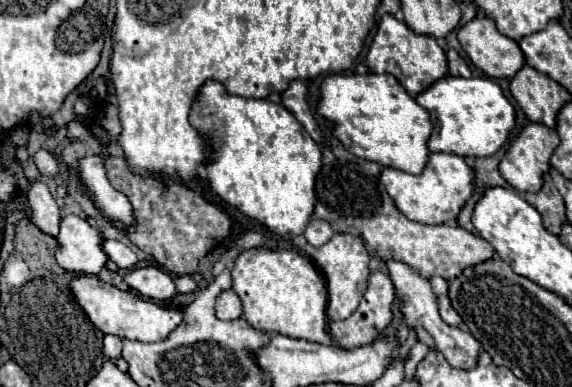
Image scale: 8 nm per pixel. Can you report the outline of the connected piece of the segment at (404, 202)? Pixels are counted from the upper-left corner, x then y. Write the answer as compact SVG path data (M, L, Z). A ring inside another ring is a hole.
M429 153L427 165L419 175L411 175L391 167L383 167L379 173L379 181L385 185L395 207L407 219L429 225L439 225L457 219L463 203L473 193L473 177L473 169L463 161L463 157L449 153Z

